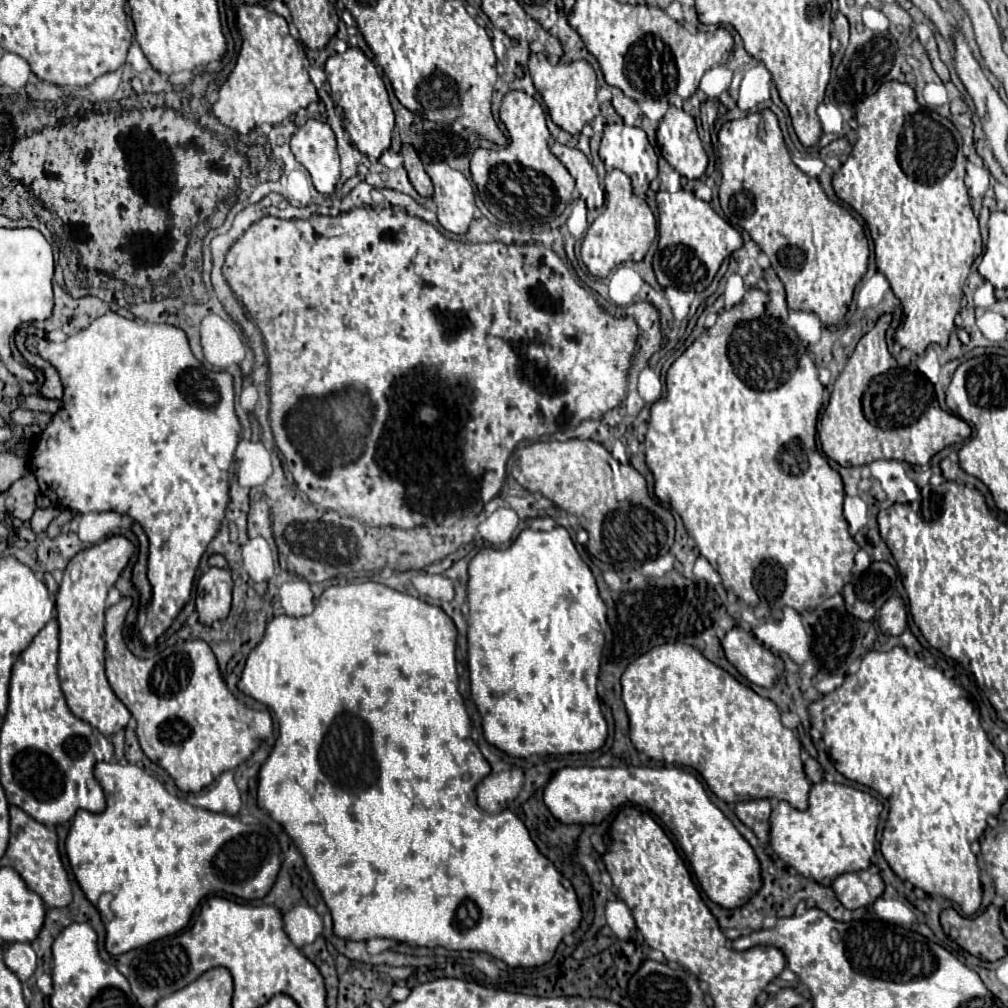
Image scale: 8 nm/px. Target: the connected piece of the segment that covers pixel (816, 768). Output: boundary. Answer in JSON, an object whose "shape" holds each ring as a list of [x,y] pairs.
{"shape":[[[808,757],[804,760],[804,771],[811,780],[817,780],[817,782],[823,780],[823,770],[821,770],[819,762],[812,757]]]}

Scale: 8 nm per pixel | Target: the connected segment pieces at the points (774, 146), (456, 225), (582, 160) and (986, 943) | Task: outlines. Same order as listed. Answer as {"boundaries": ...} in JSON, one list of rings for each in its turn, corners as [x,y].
{"boundaries":[[[[771,110],[749,114],[741,120],[723,124],[717,142],[719,152],[719,172],[722,174],[719,188],[719,202],[733,226],[747,230],[757,242],[757,246],[769,256],[771,268],[781,278],[787,290],[789,310],[813,312],[821,318],[825,326],[835,326],[847,314],[847,308],[853,298],[855,284],[867,272],[869,244],[863,232],[863,226],[839,204],[831,202],[819,180],[803,174],[793,162],[785,148],[777,116]]],[[[445,162],[427,164],[425,172],[435,186],[432,198],[441,226],[453,234],[465,234],[475,214],[475,194],[469,180]]],[[[553,144],[551,152],[561,160],[561,164],[575,178],[577,190],[579,190],[581,198],[587,202],[589,210],[599,210],[604,205],[605,192],[600,187],[596,169],[589,164],[585,154],[575,148],[561,146],[561,144]]],[[[999,908],[985,912],[977,918],[963,918],[955,910],[941,912],[941,926],[945,934],[953,928],[959,932],[957,944],[979,960],[995,962],[1007,956],[1007,938],[999,928]]]]}

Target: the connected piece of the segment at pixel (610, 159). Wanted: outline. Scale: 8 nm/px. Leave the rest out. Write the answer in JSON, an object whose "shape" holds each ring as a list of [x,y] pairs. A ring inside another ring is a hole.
{"shape":[[[621,122],[607,124],[603,138],[601,138],[601,146],[599,146],[599,158],[603,160],[607,172],[613,170],[613,168],[625,172],[633,182],[633,192],[639,198],[646,197],[649,182],[657,176],[657,154],[655,154],[653,146],[649,144],[649,140],[647,140],[647,136],[641,128],[627,126],[627,124],[621,124]]]}

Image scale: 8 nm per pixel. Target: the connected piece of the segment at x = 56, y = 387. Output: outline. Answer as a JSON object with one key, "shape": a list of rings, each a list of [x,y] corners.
{"shape":[[[45,362],[43,368],[41,368],[41,372],[43,372],[45,380],[43,380],[43,386],[41,386],[39,394],[45,396],[45,398],[61,398],[61,390],[63,390],[63,386],[61,386],[61,382],[59,382],[59,374],[57,374],[57,370],[55,370],[51,364]]]}

